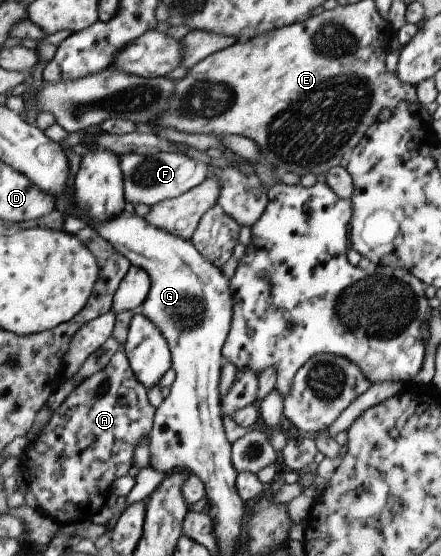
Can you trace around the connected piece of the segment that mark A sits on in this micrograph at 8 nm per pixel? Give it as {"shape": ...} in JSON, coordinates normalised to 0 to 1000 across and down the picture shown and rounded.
{"shape":[[[268,631],[231,665],[181,685],[118,739],[107,764],[63,797],[43,822],[59,879],[79,894],[79,912],[88,919],[136,946],[209,937],[209,930],[236,910],[254,865],[290,851],[299,838],[302,809],[345,770],[349,732],[336,723],[331,705],[304,680],[281,633]]]}

